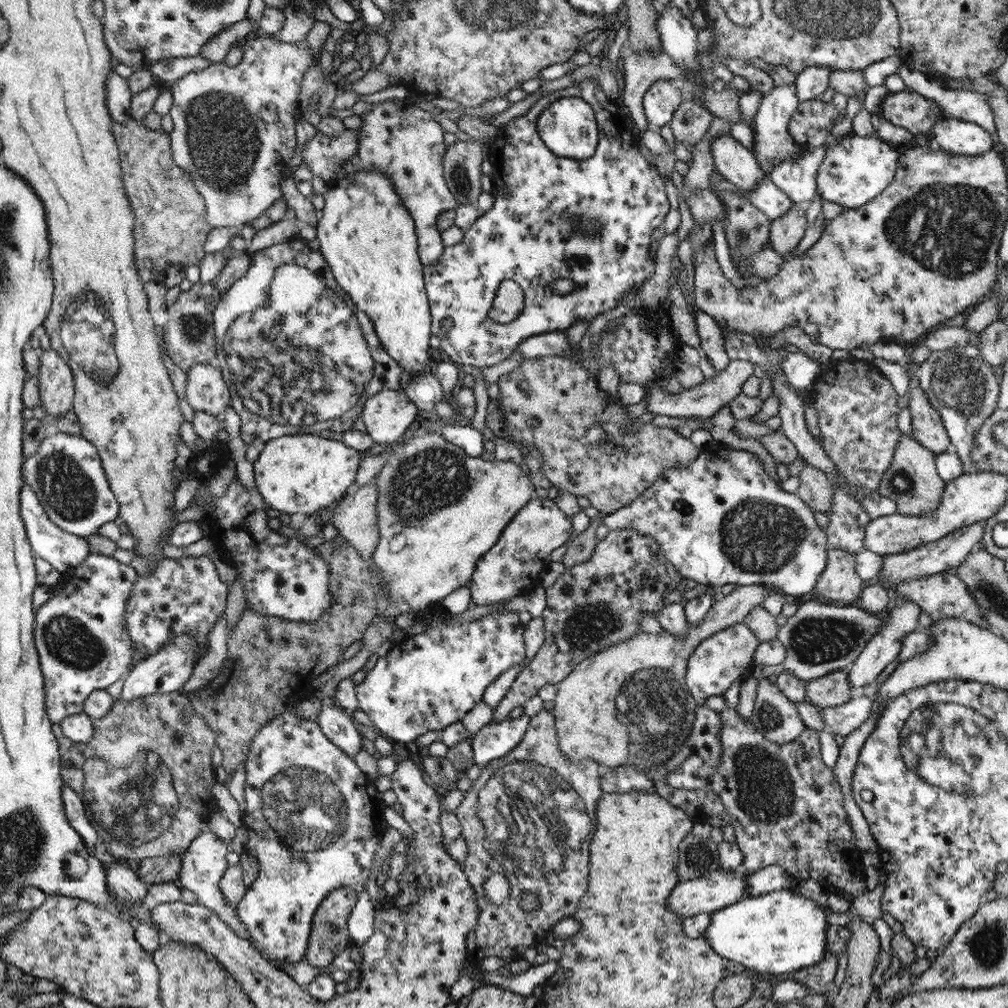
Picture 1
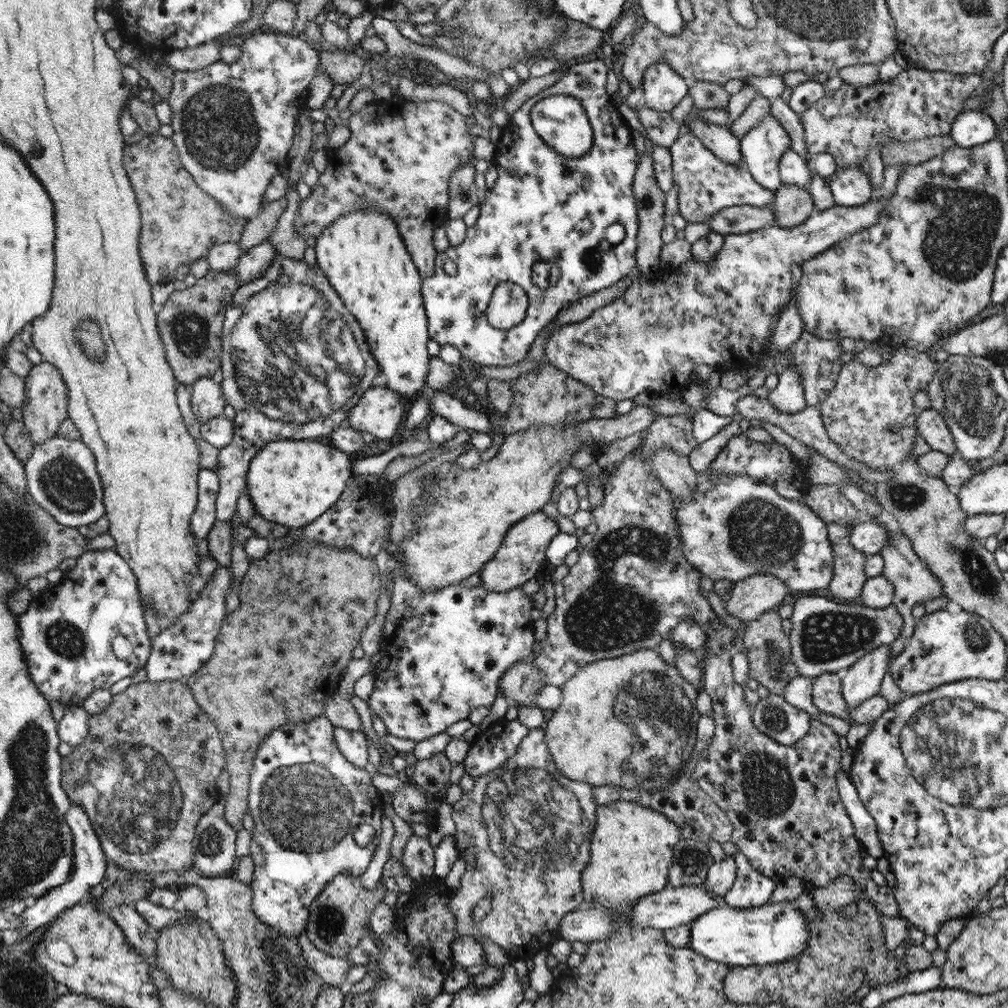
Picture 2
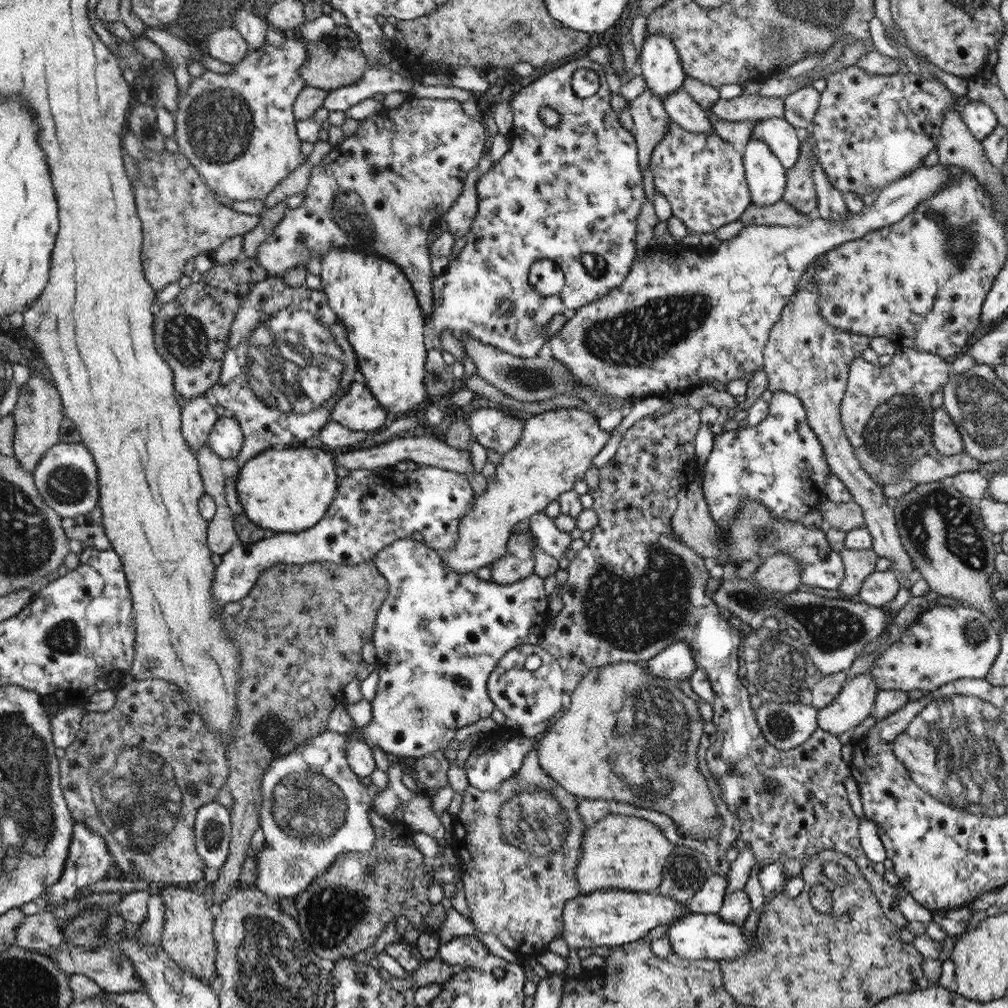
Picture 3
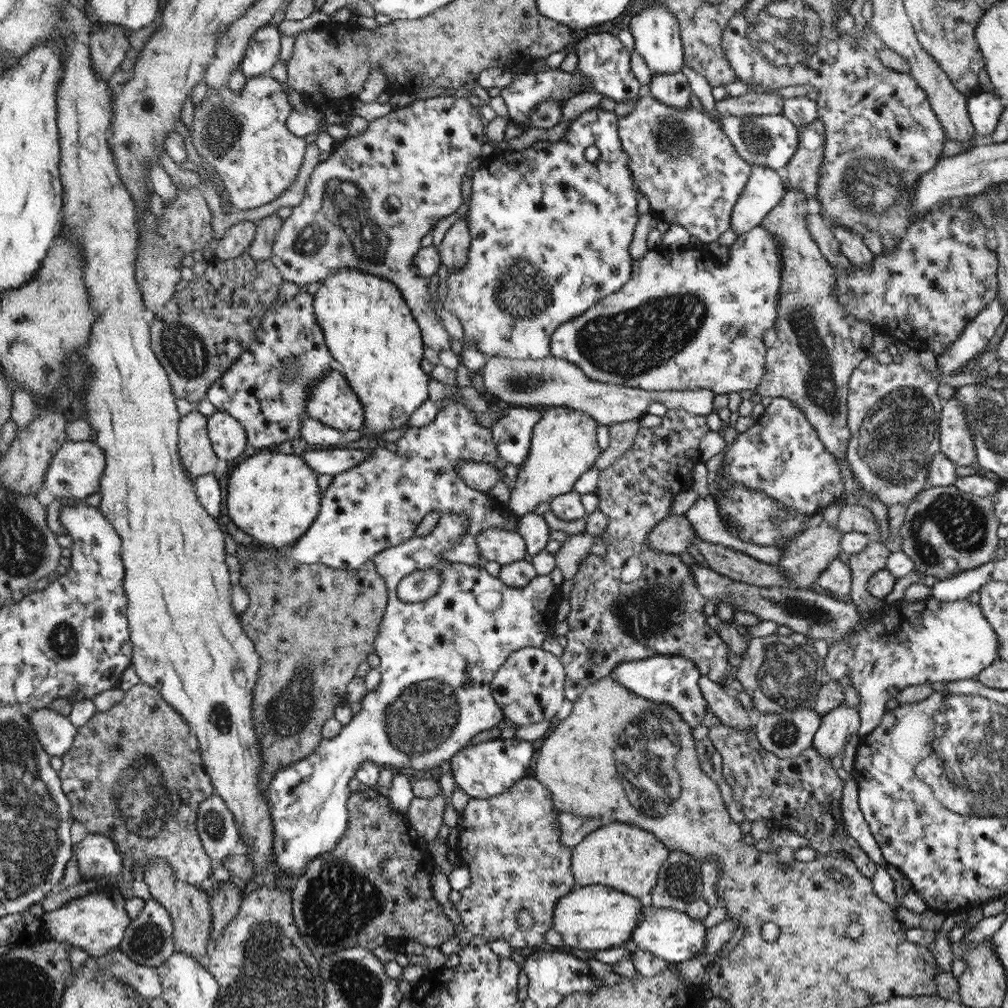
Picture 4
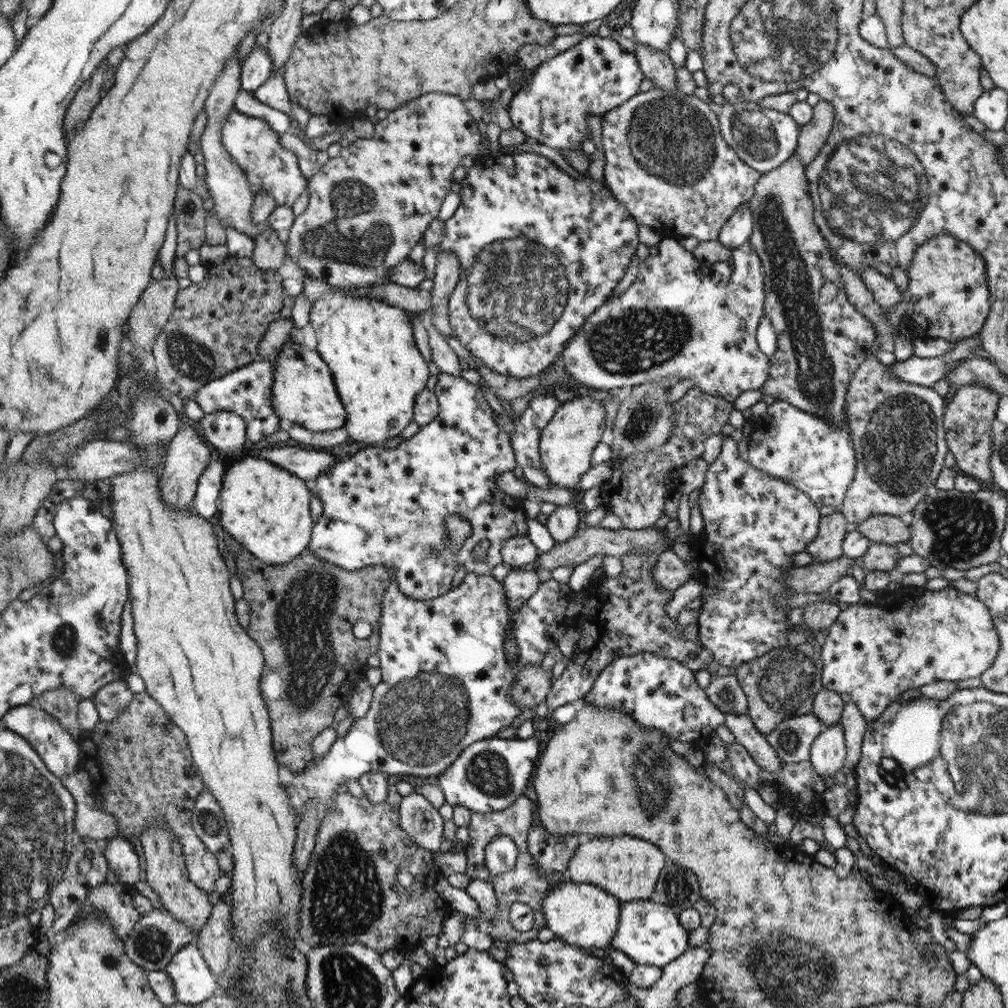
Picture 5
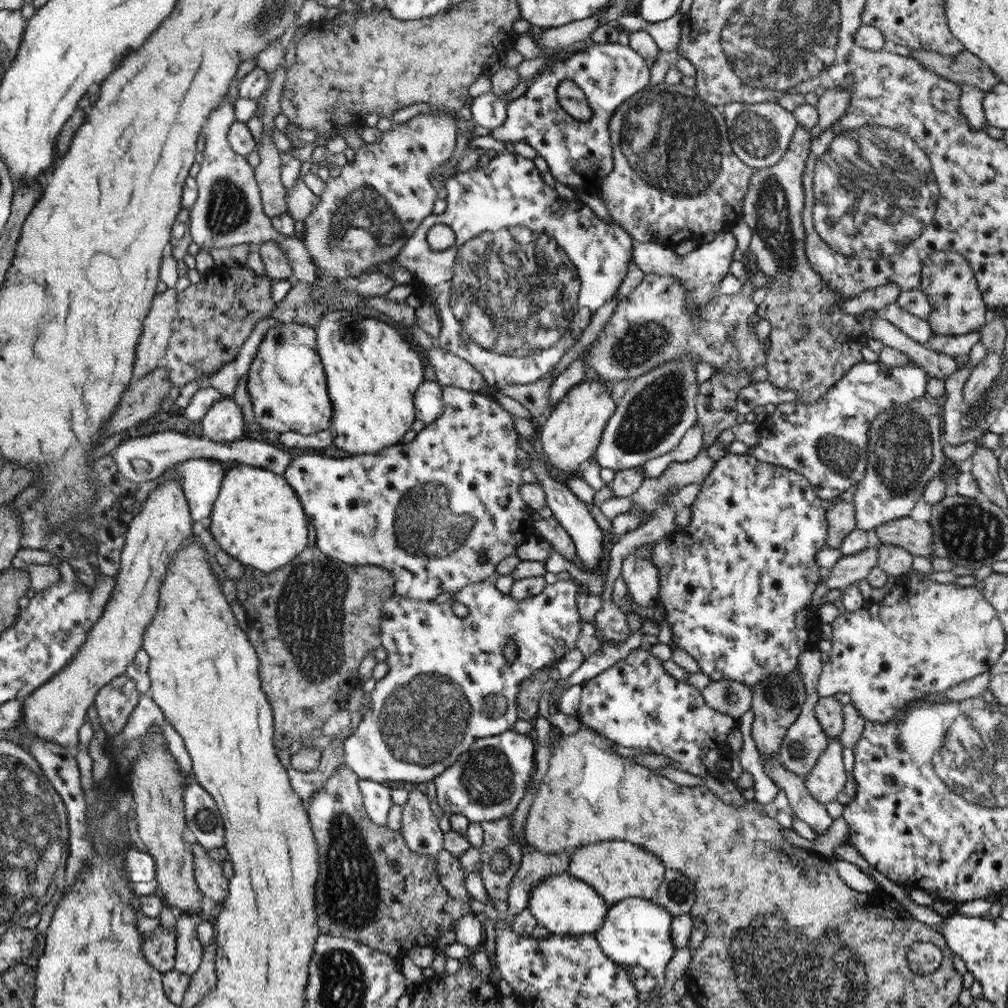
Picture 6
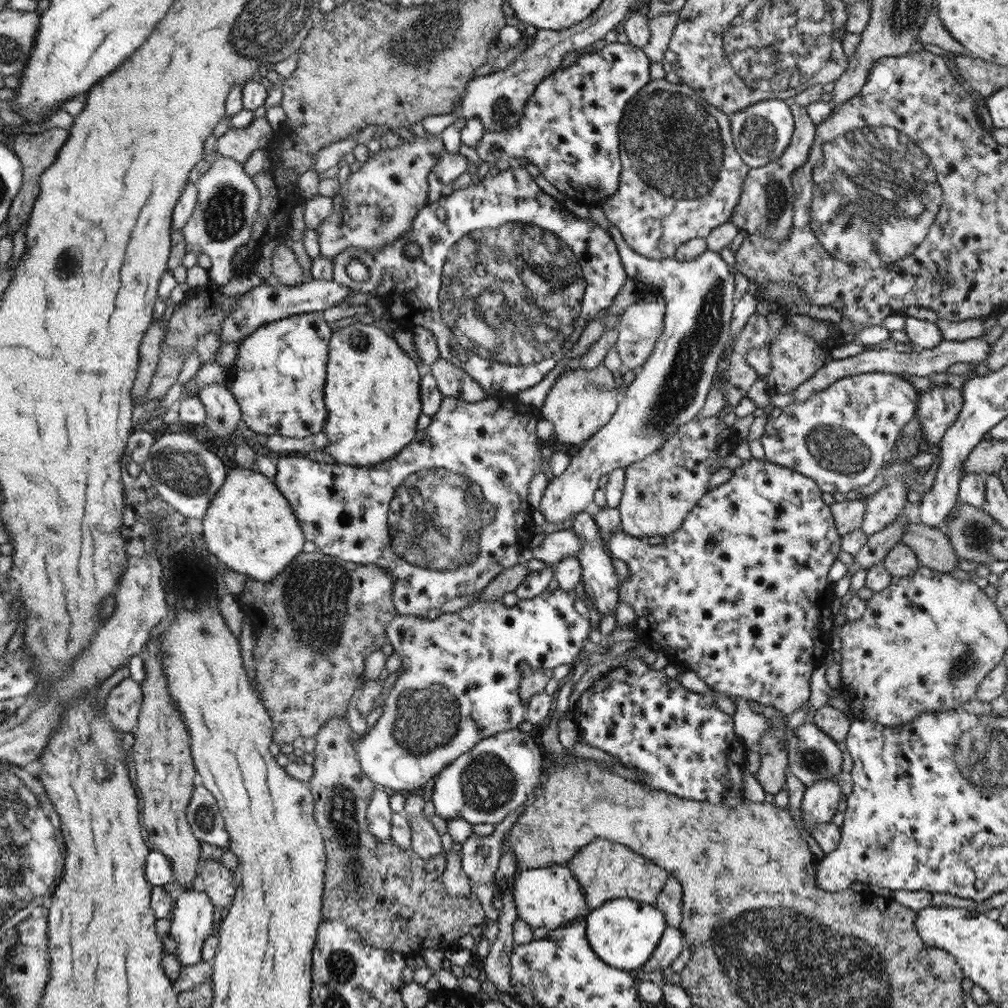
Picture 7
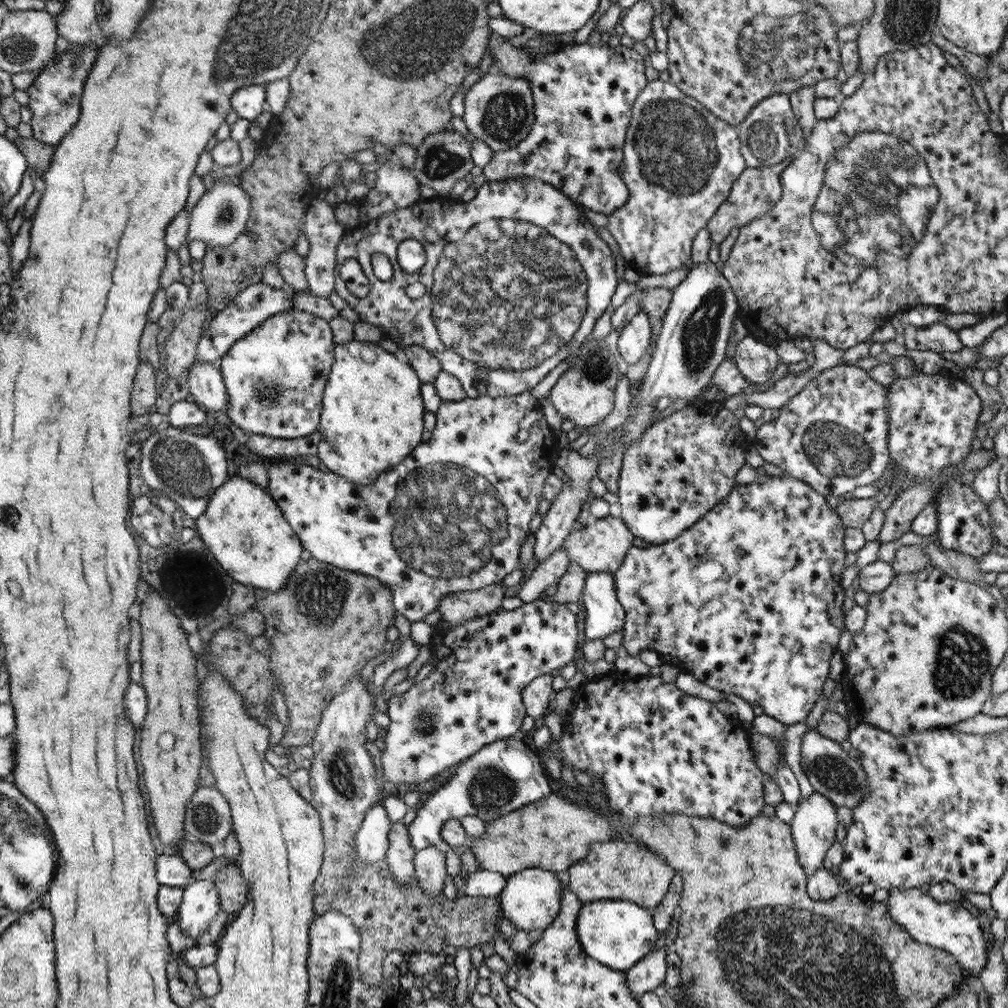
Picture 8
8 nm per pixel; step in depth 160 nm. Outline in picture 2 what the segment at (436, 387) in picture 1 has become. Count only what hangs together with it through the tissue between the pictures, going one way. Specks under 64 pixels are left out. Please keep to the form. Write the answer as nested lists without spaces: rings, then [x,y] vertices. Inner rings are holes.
[[[444,391],[434,392],[430,410],[432,415],[446,418],[452,425],[466,432],[476,431],[489,436],[492,432],[491,417],[464,404],[461,395],[456,398]]]

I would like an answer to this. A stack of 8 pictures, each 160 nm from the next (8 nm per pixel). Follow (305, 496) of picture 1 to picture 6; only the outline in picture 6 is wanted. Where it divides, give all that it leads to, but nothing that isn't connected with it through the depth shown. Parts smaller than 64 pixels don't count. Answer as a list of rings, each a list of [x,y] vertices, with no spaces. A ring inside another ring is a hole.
[[[243,464],[228,471],[227,478],[224,479],[223,491],[219,492],[214,512],[208,521],[209,532],[226,554],[260,572],[272,572],[287,566],[308,546],[309,519],[299,494],[296,494],[295,488],[282,474],[258,465]]]

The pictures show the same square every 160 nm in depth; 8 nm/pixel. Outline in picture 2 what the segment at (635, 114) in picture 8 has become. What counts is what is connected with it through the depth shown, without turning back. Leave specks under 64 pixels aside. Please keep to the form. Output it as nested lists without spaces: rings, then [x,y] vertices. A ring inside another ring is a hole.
[[[682,131],[668,151],[672,155],[672,178],[678,190],[678,210],[687,222],[706,223],[718,211],[732,206],[774,206],[774,190],[764,188],[745,166],[720,160],[692,133]]]

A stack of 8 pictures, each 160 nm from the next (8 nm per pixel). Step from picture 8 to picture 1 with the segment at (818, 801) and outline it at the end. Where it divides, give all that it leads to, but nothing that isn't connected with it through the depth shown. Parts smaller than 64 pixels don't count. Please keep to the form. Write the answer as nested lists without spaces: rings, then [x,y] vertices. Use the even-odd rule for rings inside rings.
[[[898,596],[894,609],[887,611],[885,614],[888,616],[886,623],[884,623],[880,632],[876,633],[872,640],[868,641],[868,644],[858,655],[852,669],[847,674],[849,685],[855,694],[860,693],[860,690],[866,684],[876,682],[876,678],[880,676],[882,670],[899,656],[899,653],[902,652],[901,640],[906,634],[921,629],[918,623],[918,616],[922,614],[922,610],[916,603],[907,600],[907,598],[899,598]]]

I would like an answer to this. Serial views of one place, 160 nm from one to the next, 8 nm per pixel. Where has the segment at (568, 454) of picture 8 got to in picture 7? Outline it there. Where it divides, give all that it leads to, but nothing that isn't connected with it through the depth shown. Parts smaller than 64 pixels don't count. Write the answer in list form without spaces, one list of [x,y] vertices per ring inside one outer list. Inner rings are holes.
[[[610,224],[612,236],[616,236],[618,252],[624,263],[627,275],[639,282],[652,286],[660,296],[666,300],[665,331],[654,354],[637,371],[634,381],[625,389],[624,399],[619,404],[619,411],[600,431],[580,447],[580,451],[571,457],[566,470],[550,480],[542,500],[539,511],[545,516],[547,522],[572,521],[576,515],[586,511],[586,508],[595,500],[600,476],[609,474],[618,468],[626,468],[629,464],[646,459],[652,452],[660,450],[670,436],[674,435],[680,427],[690,423],[696,418],[696,414],[703,410],[704,400],[712,378],[718,370],[718,358],[724,350],[724,344],[730,334],[730,320],[732,320],[732,308],[734,308],[734,276],[724,262],[723,252],[706,250],[693,260],[680,262],[675,258],[666,260],[650,260],[642,253],[632,250],[620,234],[620,230]]]

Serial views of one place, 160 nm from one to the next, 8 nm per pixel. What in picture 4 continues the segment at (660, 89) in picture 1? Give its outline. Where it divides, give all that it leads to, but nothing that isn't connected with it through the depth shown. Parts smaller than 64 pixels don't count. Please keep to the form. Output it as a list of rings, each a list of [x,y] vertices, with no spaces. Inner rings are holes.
[[[654,2],[650,8],[642,8],[630,21],[629,32],[635,40],[635,49],[643,56],[648,68],[654,73],[675,73],[684,65],[683,44],[679,22],[661,2]]]

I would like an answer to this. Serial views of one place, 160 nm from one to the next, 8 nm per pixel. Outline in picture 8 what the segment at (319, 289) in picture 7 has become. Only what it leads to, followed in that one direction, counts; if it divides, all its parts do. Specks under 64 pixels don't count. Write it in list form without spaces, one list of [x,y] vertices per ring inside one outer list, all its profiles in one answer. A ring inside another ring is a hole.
[[[264,283],[253,284],[241,290],[228,307],[224,307],[216,313],[216,316],[210,321],[208,329],[201,335],[195,362],[213,363],[215,360],[222,359],[236,340],[254,330],[264,319],[282,311],[294,310],[293,292],[294,289],[287,292],[281,288],[272,288]]]

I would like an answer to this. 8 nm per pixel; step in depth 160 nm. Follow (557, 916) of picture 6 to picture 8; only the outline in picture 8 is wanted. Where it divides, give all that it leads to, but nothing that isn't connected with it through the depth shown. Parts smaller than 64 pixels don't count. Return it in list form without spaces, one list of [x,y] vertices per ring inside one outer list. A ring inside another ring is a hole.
[[[528,868],[507,878],[500,894],[500,915],[524,931],[548,928],[563,910],[564,888],[560,874],[547,869]]]

